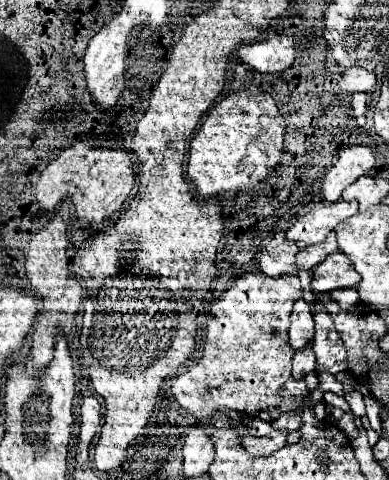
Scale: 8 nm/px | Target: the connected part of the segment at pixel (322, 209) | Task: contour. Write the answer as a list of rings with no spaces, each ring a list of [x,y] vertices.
[[[338,201],[336,205],[308,205],[304,217],[288,231],[290,241],[308,241],[320,243],[328,237],[328,233],[346,217],[358,211],[356,203]]]

